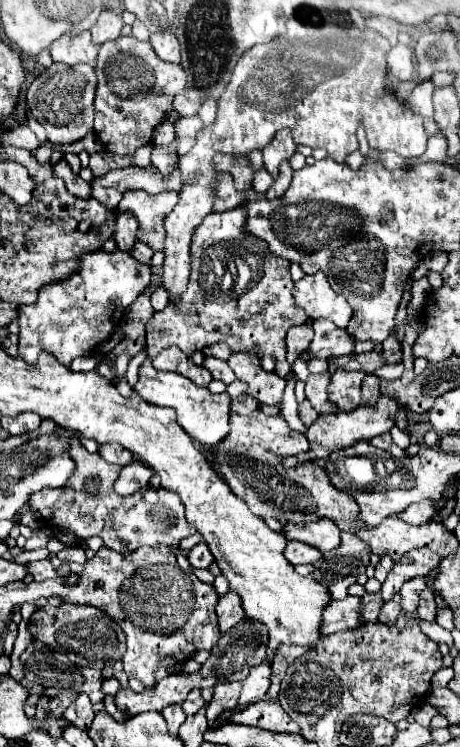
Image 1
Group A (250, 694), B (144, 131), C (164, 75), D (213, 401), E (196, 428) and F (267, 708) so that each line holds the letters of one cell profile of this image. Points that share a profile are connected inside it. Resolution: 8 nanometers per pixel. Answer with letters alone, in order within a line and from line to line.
A
B C
D E
F

